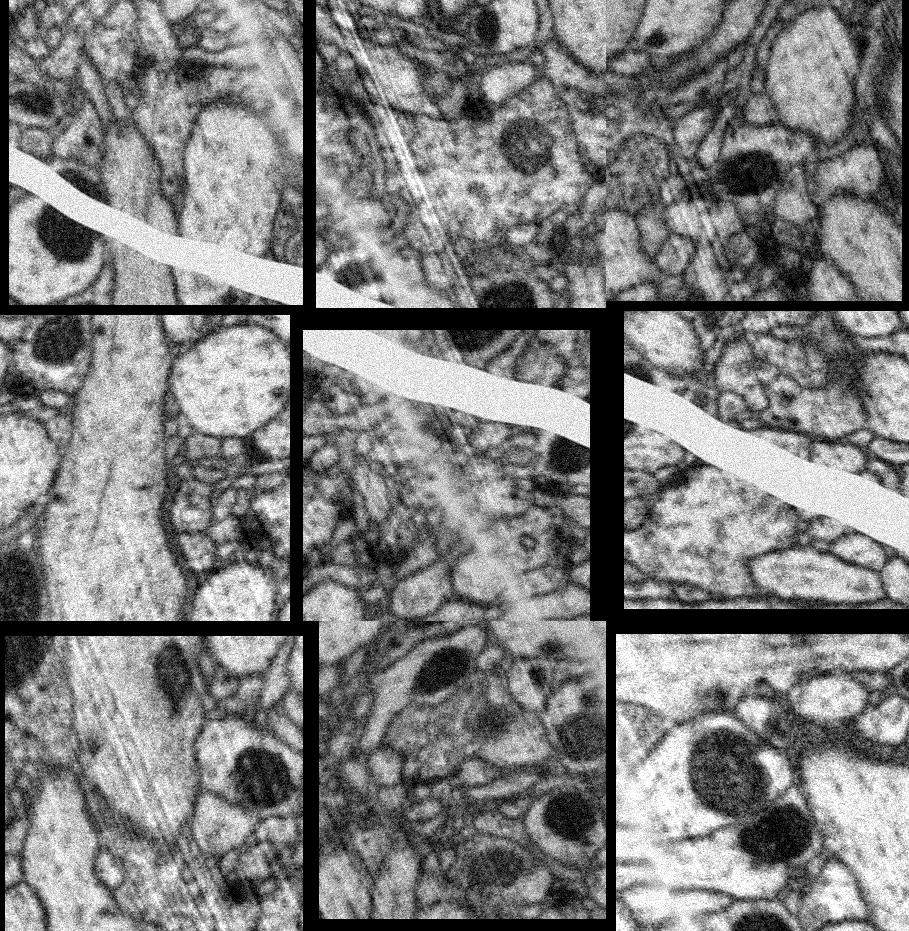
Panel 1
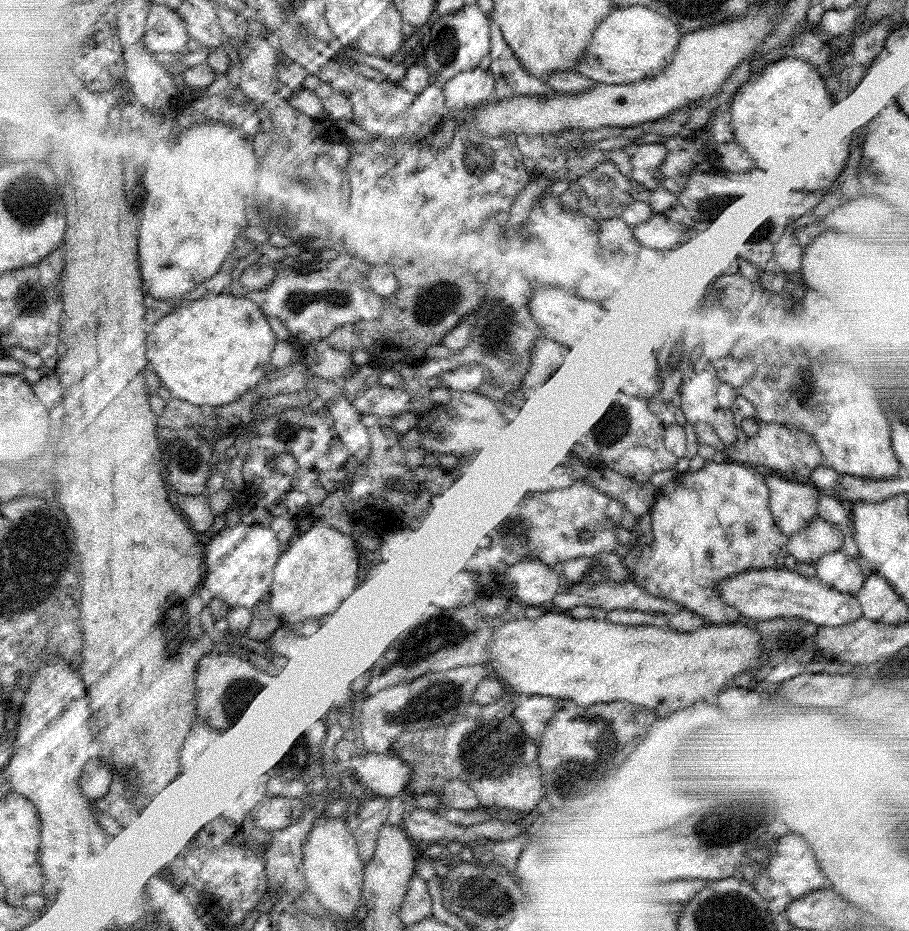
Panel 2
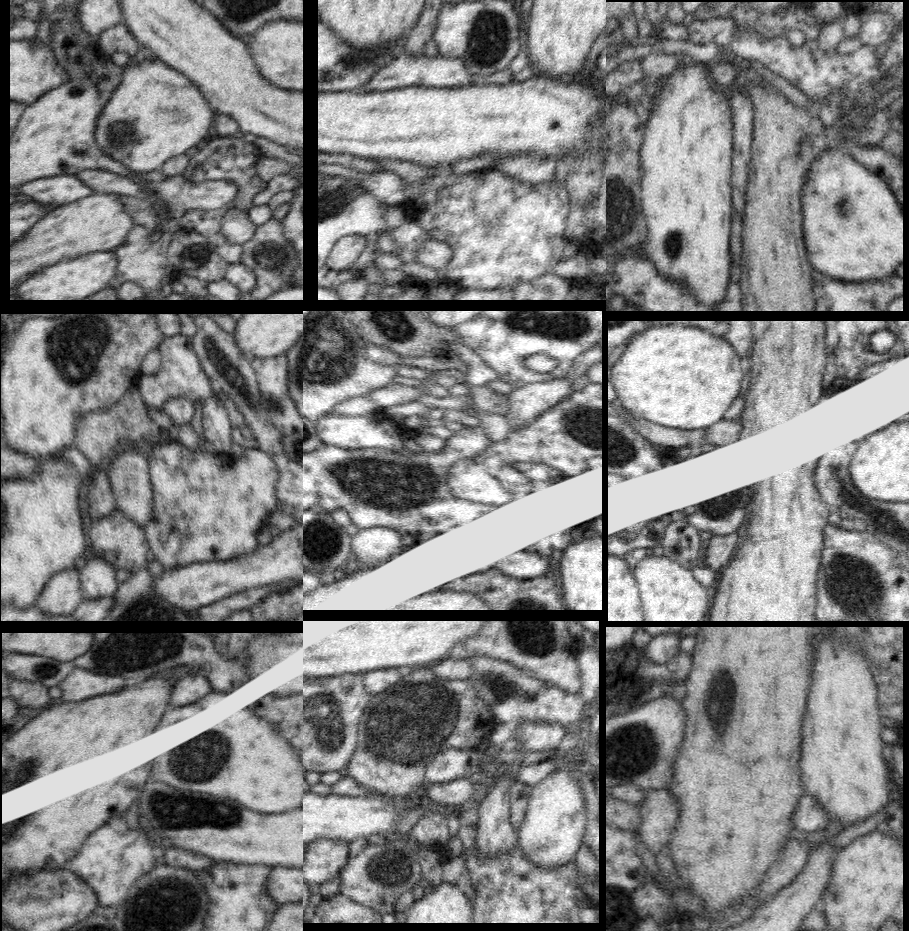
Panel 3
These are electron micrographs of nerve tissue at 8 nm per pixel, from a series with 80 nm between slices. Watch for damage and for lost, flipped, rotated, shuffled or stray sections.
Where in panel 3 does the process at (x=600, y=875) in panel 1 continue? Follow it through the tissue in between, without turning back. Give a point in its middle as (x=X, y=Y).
(x=294, y=924)

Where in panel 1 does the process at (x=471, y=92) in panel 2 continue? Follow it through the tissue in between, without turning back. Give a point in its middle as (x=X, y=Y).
(x=505, y=81)

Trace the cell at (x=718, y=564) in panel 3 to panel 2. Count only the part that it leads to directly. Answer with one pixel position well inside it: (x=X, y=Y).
(x=199, y=516)

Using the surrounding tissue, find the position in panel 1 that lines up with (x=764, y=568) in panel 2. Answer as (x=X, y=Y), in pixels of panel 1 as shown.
(x=780, y=547)

